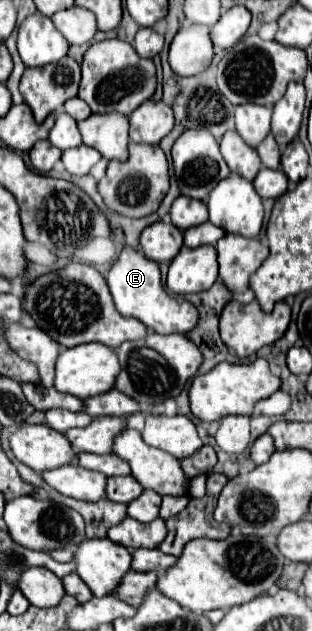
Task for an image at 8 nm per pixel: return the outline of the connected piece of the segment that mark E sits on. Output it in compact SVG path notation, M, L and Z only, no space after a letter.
M124 248L120 258L112 264L106 276L108 288L114 296L114 304L122 316L144 322L158 334L186 334L198 324L198 310L192 302L168 296L160 282L160 268L154 260L148 260L134 248Z

